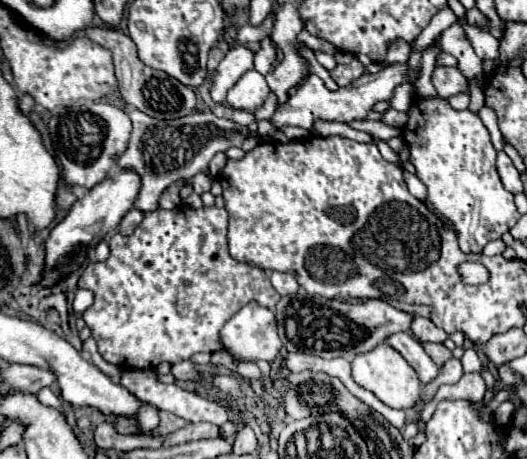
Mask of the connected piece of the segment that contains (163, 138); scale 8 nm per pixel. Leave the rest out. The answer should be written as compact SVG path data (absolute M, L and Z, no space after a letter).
M128 109L126 113L132 121L132 133L130 133L126 151L118 159L118 165L120 169L130 169L138 173L140 191L134 207L142 213L150 213L158 209L158 199L162 191L174 181L180 181L180 179L188 181L198 173L206 173L214 183L216 179L208 171L210 159L218 151L226 151L230 147L242 147L244 139L250 135L248 127L238 125L230 119L216 117L212 111L198 111L198 113L194 111L188 117L172 119L172 121L154 119L138 109Z

